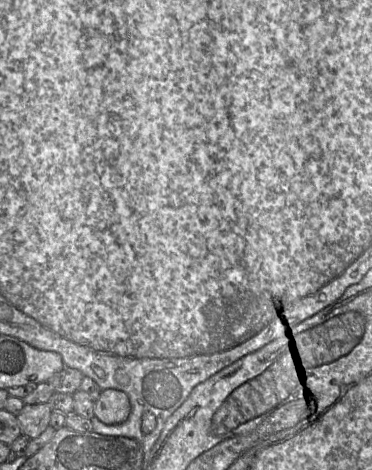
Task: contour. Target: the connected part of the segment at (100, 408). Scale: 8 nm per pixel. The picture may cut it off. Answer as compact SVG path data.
M105 389L95 401L94 417L106 425L123 423L129 416L131 405L128 395L117 389Z

